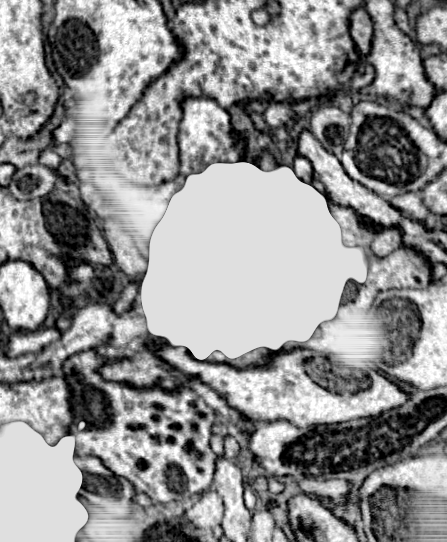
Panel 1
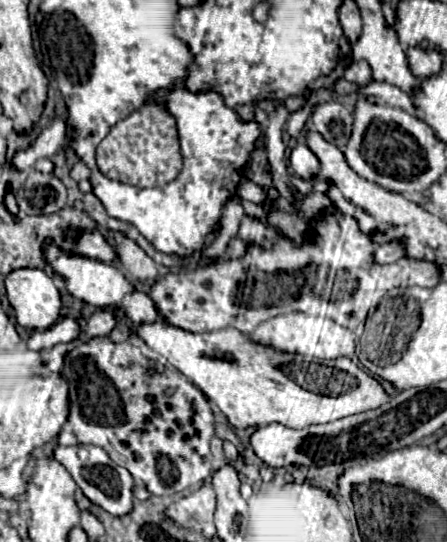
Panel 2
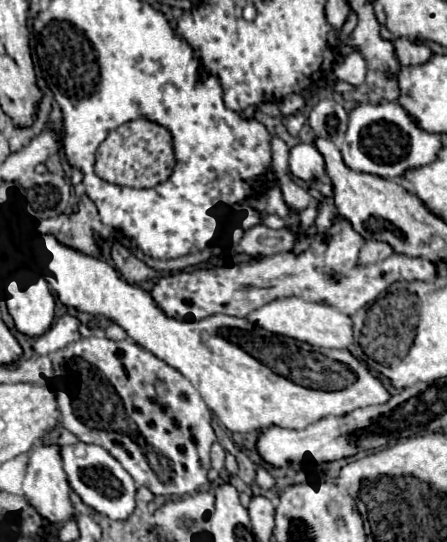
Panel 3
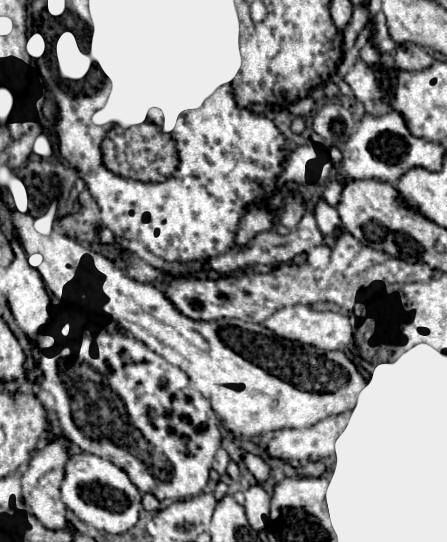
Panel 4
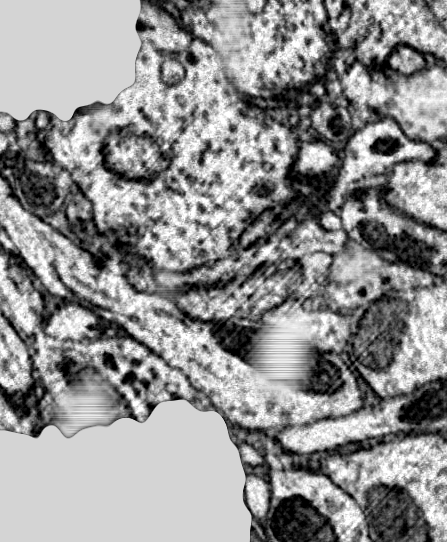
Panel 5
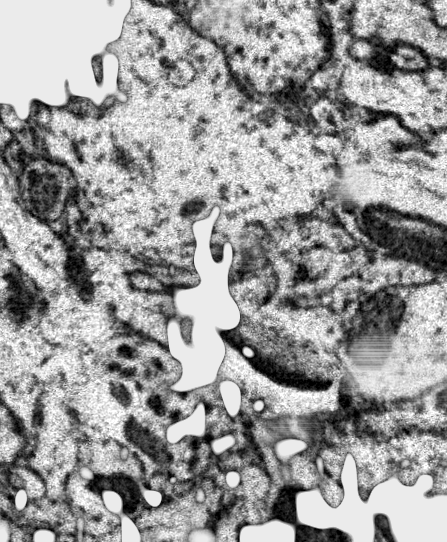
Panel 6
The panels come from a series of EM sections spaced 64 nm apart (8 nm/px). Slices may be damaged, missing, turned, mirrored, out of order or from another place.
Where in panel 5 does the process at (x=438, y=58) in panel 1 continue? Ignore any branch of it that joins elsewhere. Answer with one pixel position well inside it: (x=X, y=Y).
(x=404, y=60)

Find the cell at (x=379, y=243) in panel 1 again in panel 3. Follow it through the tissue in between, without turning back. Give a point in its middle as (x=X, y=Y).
(x=373, y=252)

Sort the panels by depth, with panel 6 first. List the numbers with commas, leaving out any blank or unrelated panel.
6, 5, 4, 3, 2, 1

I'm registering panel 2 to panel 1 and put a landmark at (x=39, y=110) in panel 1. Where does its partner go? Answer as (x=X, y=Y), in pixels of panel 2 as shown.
(x=35, y=107)

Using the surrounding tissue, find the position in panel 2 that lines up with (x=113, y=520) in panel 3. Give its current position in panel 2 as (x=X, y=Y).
(x=116, y=522)

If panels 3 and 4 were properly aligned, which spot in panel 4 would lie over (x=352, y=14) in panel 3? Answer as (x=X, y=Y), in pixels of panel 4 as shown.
(x=358, y=18)

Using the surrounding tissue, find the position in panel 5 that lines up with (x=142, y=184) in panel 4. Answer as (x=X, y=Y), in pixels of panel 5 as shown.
(x=138, y=187)

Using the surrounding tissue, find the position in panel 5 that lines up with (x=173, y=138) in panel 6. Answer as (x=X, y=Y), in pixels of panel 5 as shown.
(x=170, y=136)

